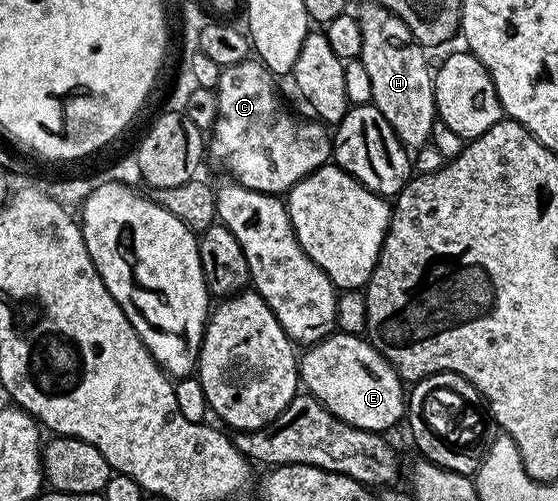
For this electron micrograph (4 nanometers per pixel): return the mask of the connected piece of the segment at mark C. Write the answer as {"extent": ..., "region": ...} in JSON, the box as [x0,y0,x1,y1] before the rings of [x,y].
{"extent":[206,56,332,196],"region":[[[252,56],[223,67],[215,89],[218,116],[207,139],[206,150],[210,158],[221,162],[232,173],[229,175],[239,186],[284,196],[294,184],[332,158],[332,138],[319,121],[307,122],[291,114],[276,91],[275,81],[272,71]]]}

